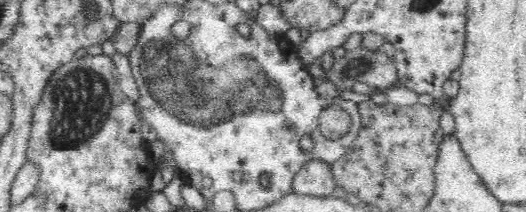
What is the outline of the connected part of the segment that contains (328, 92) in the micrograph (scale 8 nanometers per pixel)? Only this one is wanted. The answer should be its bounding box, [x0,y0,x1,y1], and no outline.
[313,46,399,99]

